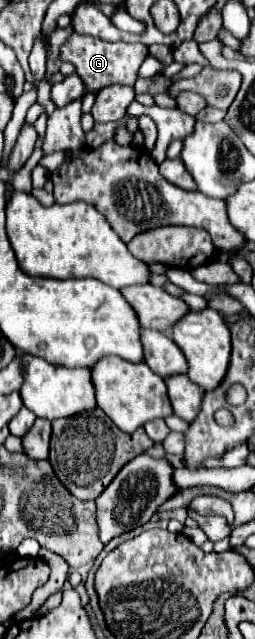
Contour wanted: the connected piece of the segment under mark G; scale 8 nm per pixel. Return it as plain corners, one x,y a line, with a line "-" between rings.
72,34
60,48
60,60
70,62
76,66
76,74
84,82
86,94
96,94
98,90
112,86
112,84
126,84
134,86
138,78
138,68
144,62
148,54
148,46
144,44
126,44
126,42
102,42
92,36
82,36
82,34

